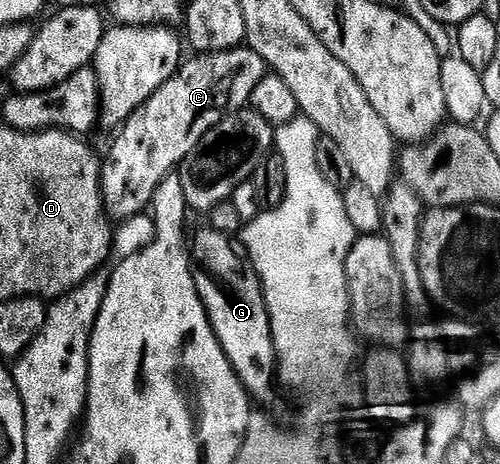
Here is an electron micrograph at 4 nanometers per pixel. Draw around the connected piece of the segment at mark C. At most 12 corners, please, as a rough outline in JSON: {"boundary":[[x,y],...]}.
{"boundary":[[246,47],[184,60],[102,158],[103,208],[146,214],[161,179],[269,72]]}

